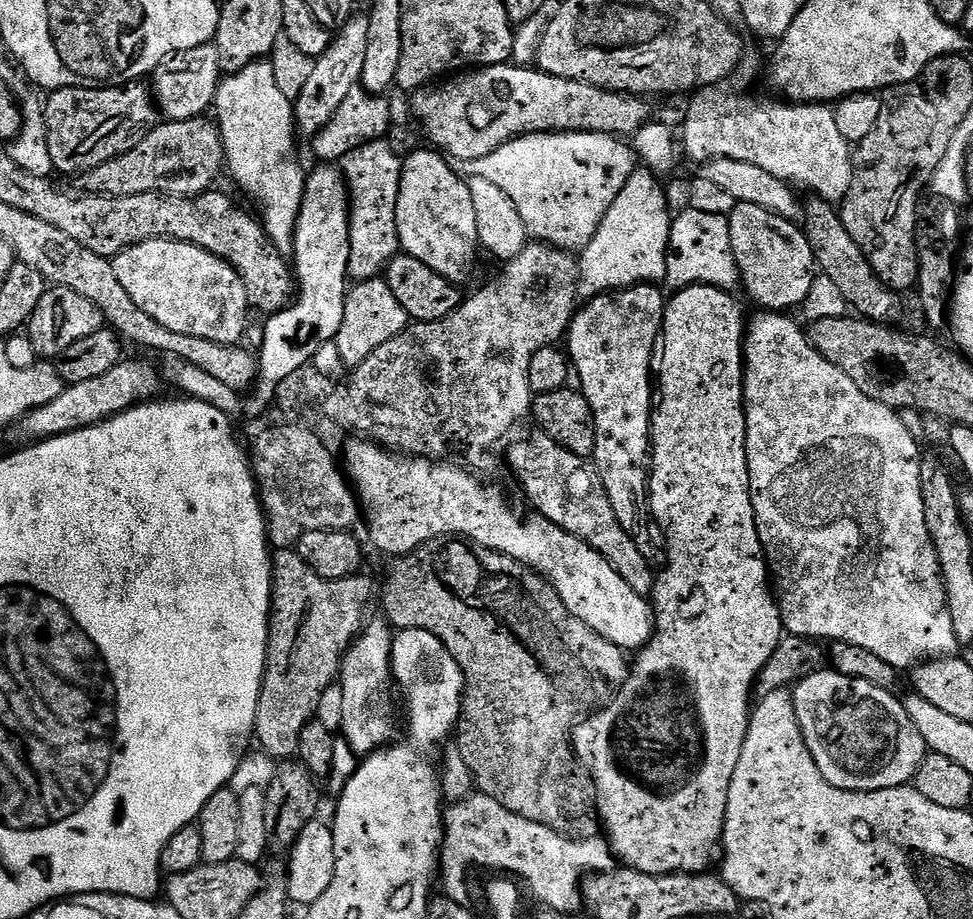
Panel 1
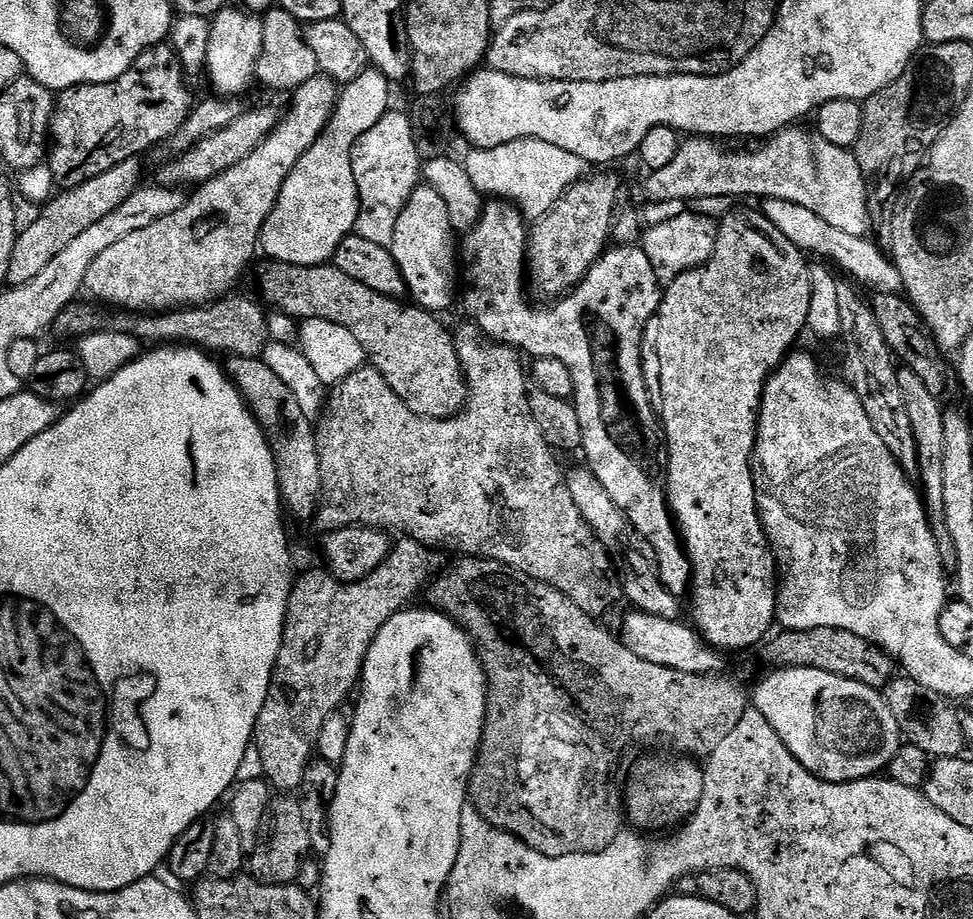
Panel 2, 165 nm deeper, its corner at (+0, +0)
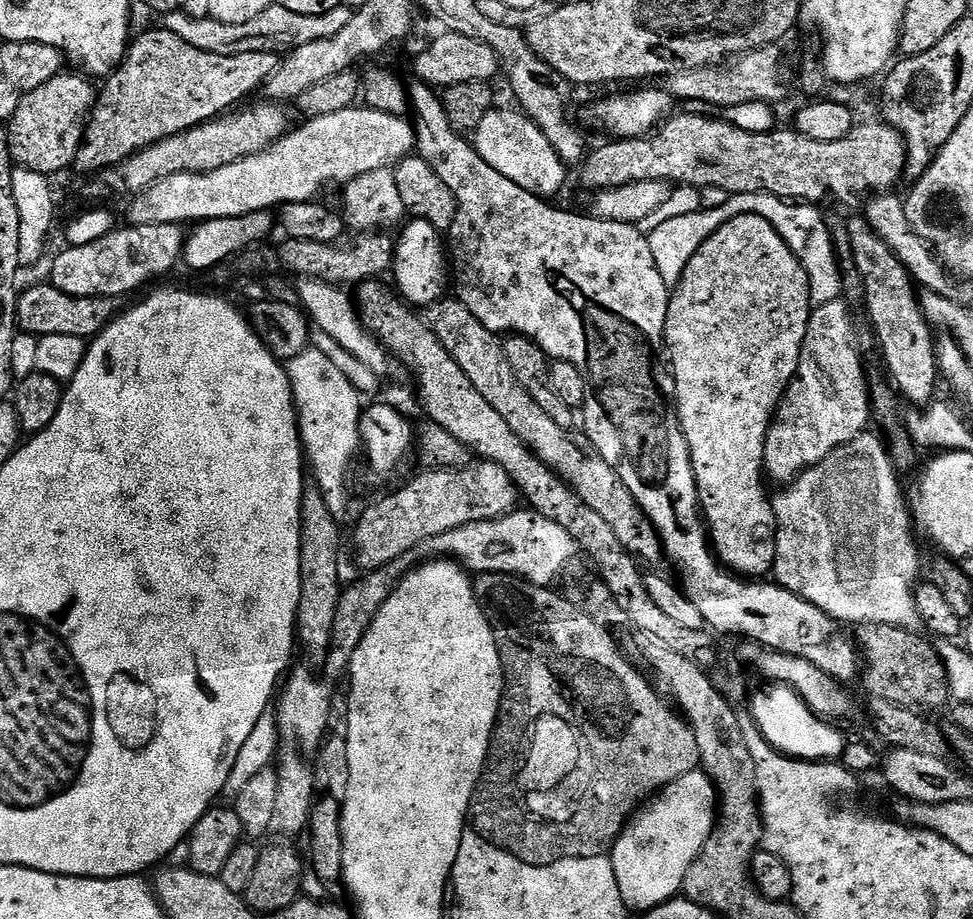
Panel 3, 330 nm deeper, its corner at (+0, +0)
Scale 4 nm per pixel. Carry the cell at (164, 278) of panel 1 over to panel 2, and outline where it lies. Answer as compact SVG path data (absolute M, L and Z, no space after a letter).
M323 74L310 78L310 82L291 93L292 105L288 108L288 116L280 123L265 140L250 154L250 158L242 158L238 166L230 166L213 180L206 181L195 189L193 196L185 199L184 205L174 214L166 214L166 218L158 218L158 222L146 226L146 230L134 230L122 238L115 246L102 250L98 258L90 265L86 274L84 287L87 295L92 295L93 301L104 304L117 304L120 310L151 310L152 312L167 312L180 308L199 308L205 304L215 304L217 300L225 299L233 291L232 288L240 280L240 275L248 268L252 255L257 254L260 243L260 232L267 216L274 210L278 202L279 192L286 182L287 176L298 160L322 134L324 127L331 120L339 102L341 89L336 81Z

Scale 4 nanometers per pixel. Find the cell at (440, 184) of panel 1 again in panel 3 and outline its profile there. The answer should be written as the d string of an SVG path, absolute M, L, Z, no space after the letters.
M414 218L403 225L404 230L396 240L396 254L393 259L392 275L396 278L395 287L399 295L416 308L427 308L431 304L443 299L450 288L450 262L443 235L424 219Z

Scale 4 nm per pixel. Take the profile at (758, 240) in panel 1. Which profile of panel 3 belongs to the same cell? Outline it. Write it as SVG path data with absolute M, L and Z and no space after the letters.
M739 216L726 226L722 226L690 258L678 286L671 293L666 314L666 326L664 327L664 339L666 352L670 357L670 371L676 383L676 413L680 419L680 428L684 431L684 437L690 450L692 469L696 479L696 489L700 499L700 507L704 522L710 537L710 543L723 567L731 570L744 578L764 578L775 569L776 566L776 515L772 509L770 492L764 489L766 485L764 472L764 447L768 437L768 427L773 422L777 408L780 407L780 399L788 391L788 383L794 378L798 370L798 362L802 354L802 342L806 338L806 326L812 317L814 305L810 298L810 278L806 278L806 270L802 270L802 262L786 246L786 242L766 222L766 218L757 216Z

